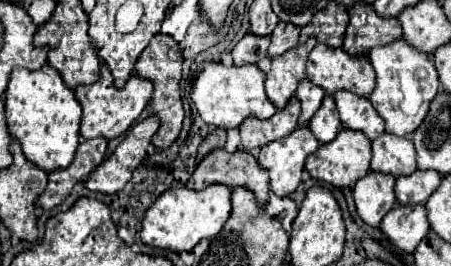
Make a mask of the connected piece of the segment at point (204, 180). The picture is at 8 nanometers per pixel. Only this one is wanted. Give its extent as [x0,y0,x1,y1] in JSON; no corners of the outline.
[192,149,270,207]

